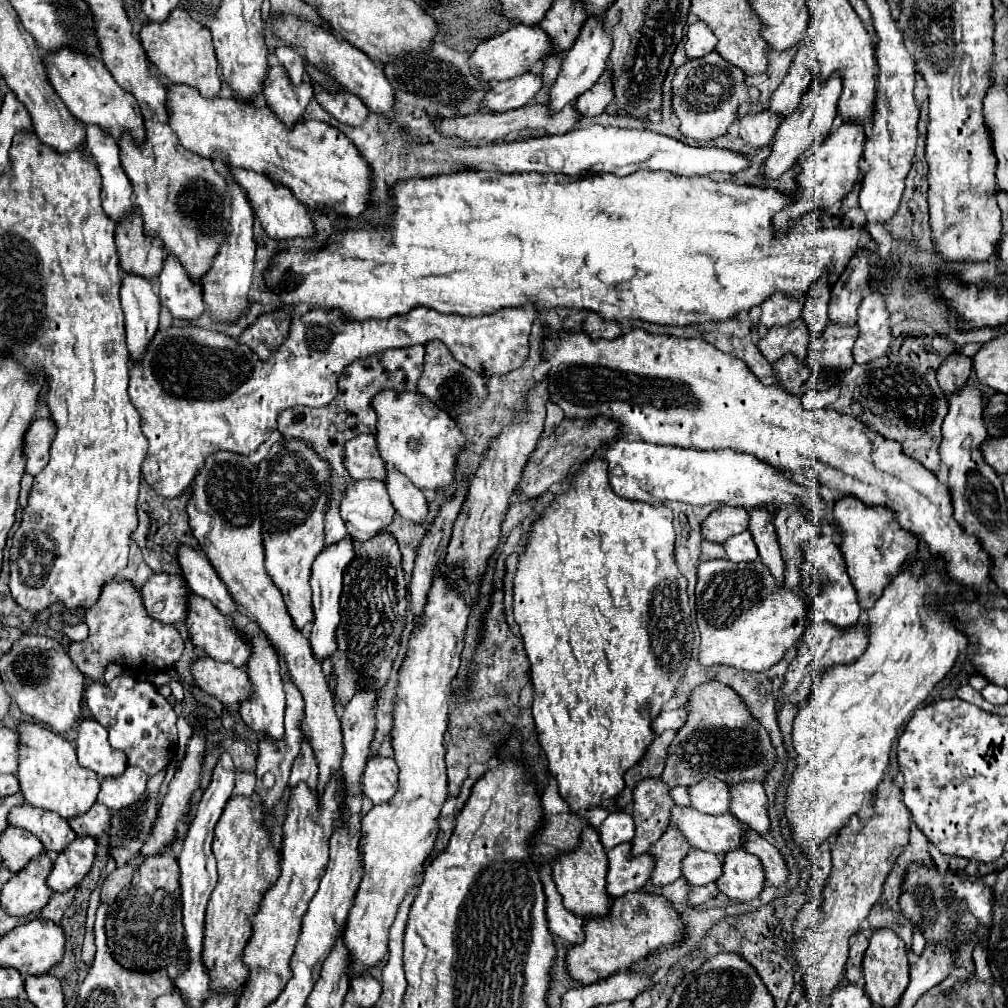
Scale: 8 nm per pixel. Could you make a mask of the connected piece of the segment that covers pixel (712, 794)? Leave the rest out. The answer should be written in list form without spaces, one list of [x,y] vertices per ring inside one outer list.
[[[705,778],[689,786],[691,808],[703,814],[723,814],[727,812],[727,784],[717,778]]]

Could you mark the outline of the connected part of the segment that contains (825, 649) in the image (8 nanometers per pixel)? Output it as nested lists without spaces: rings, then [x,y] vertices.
[[[827,622],[809,624],[807,630],[803,632],[799,648],[797,648],[797,656],[789,664],[789,668],[785,672],[785,680],[779,688],[777,710],[781,710],[783,704],[797,704],[797,706],[803,704],[809,698],[815,684],[819,682],[819,676],[823,674],[823,670],[831,668],[833,664],[853,664],[863,654],[865,646],[867,646],[865,626],[855,626],[855,630],[847,630],[847,634],[843,634],[843,630],[837,632],[833,626],[827,626]]]

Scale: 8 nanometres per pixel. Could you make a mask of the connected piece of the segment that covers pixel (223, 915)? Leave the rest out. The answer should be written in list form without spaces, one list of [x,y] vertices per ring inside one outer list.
[[[235,796],[227,802],[213,836],[213,854],[217,860],[217,886],[205,910],[203,930],[203,966],[207,966],[211,994],[235,994],[247,980],[247,966],[241,962],[243,948],[253,934],[251,918],[259,912],[265,892],[279,876],[279,856],[271,848],[271,834],[261,824],[263,804],[259,796]]]

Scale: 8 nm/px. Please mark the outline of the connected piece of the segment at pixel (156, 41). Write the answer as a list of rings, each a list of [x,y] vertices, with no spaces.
[[[175,8],[165,22],[145,22],[139,32],[139,40],[157,72],[163,74],[169,82],[187,84],[199,90],[203,98],[213,98],[219,94],[221,78],[217,74],[217,58],[211,34],[203,24],[195,22],[185,8]]]

